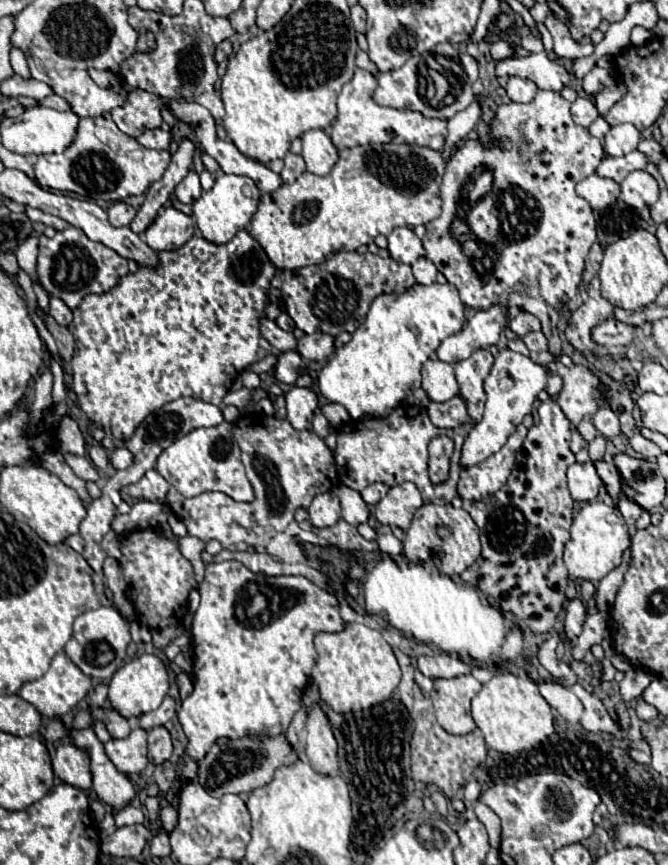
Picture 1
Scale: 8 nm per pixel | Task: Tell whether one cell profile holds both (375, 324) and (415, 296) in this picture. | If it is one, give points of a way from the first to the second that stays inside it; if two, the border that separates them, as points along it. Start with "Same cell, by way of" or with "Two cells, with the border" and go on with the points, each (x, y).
Same cell, by way of (374, 321), (383, 318)

